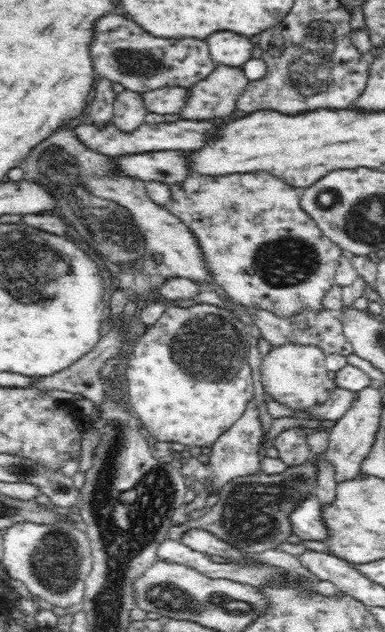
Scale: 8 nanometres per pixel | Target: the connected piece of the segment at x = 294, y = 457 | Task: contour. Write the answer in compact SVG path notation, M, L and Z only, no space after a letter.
M292 427L281 431L272 441L278 450L278 457L289 467L306 463L313 453L306 442L304 427Z

